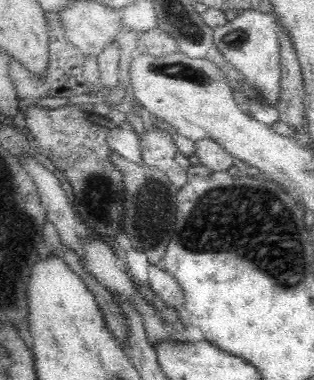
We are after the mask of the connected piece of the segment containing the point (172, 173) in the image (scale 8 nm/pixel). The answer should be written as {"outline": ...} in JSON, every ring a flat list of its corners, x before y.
{"outline":[[153,127,145,131,145,134,138,140,144,164,148,168,163,171,177,188,187,182,186,169,175,161,176,146,167,132]]}

